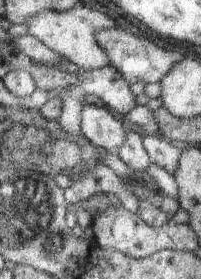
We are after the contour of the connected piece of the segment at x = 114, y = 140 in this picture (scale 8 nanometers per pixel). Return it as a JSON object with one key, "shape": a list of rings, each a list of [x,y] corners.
{"shape":[[[85,102],[82,110],[82,130],[86,138],[102,150],[117,152],[124,146],[128,131],[108,108]]]}

